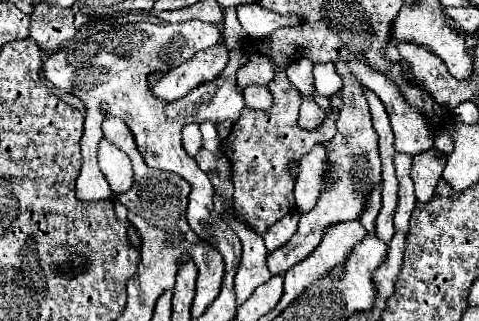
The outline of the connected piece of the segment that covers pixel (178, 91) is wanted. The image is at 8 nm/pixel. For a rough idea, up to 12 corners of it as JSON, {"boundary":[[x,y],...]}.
{"boundary":[[225,44],[197,52],[159,78],[151,92],[163,102],[213,80],[227,64]]}

